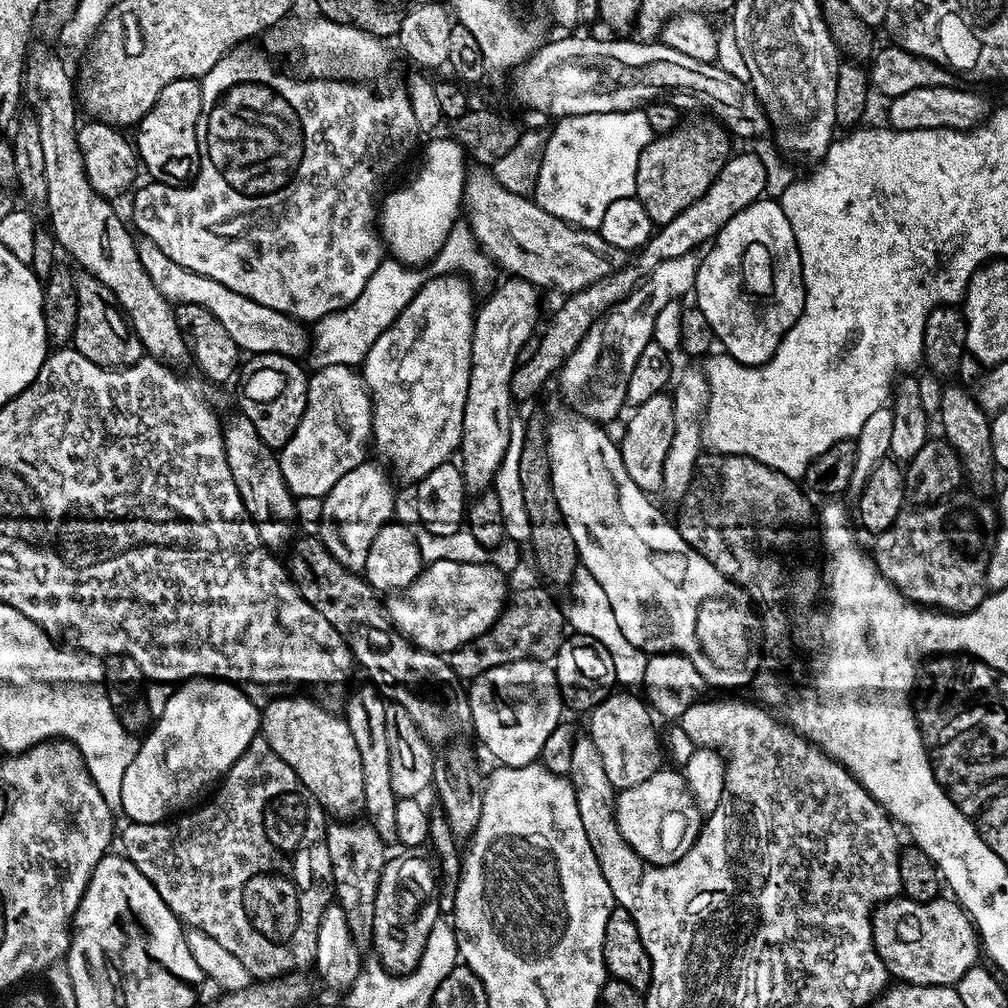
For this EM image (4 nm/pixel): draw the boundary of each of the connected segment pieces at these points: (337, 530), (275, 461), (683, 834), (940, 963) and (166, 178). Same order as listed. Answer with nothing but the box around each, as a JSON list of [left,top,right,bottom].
[[317,460,394,574],[224,414,297,550],[614,766,702,866],[872,898,982,988],[134,80,202,188]]

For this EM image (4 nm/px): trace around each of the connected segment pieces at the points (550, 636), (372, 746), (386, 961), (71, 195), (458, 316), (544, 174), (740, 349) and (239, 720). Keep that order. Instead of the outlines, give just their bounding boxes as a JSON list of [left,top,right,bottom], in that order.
[[446,588,566,682],[342,682,398,841],[371,854,442,976],[26,48,189,362],[362,274,477,482],[534,110,654,230],[694,198,804,368],[119,678,261,824]]

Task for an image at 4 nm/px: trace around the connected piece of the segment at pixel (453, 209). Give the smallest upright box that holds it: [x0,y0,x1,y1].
[378,139,466,266]

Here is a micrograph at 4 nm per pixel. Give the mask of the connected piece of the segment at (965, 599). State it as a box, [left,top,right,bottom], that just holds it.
[875,490,998,614]

